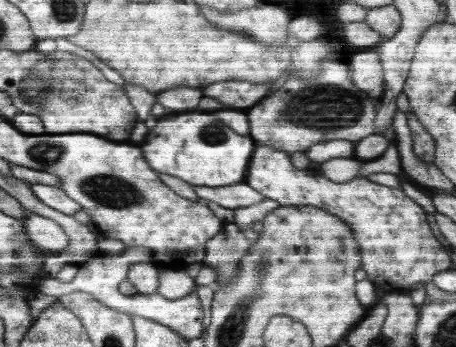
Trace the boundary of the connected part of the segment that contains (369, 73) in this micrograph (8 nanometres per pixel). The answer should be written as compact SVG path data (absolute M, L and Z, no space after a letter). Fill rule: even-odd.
M376 48L360 50L346 59L349 78L358 91L364 92L370 99L378 99L386 90L382 58Z

